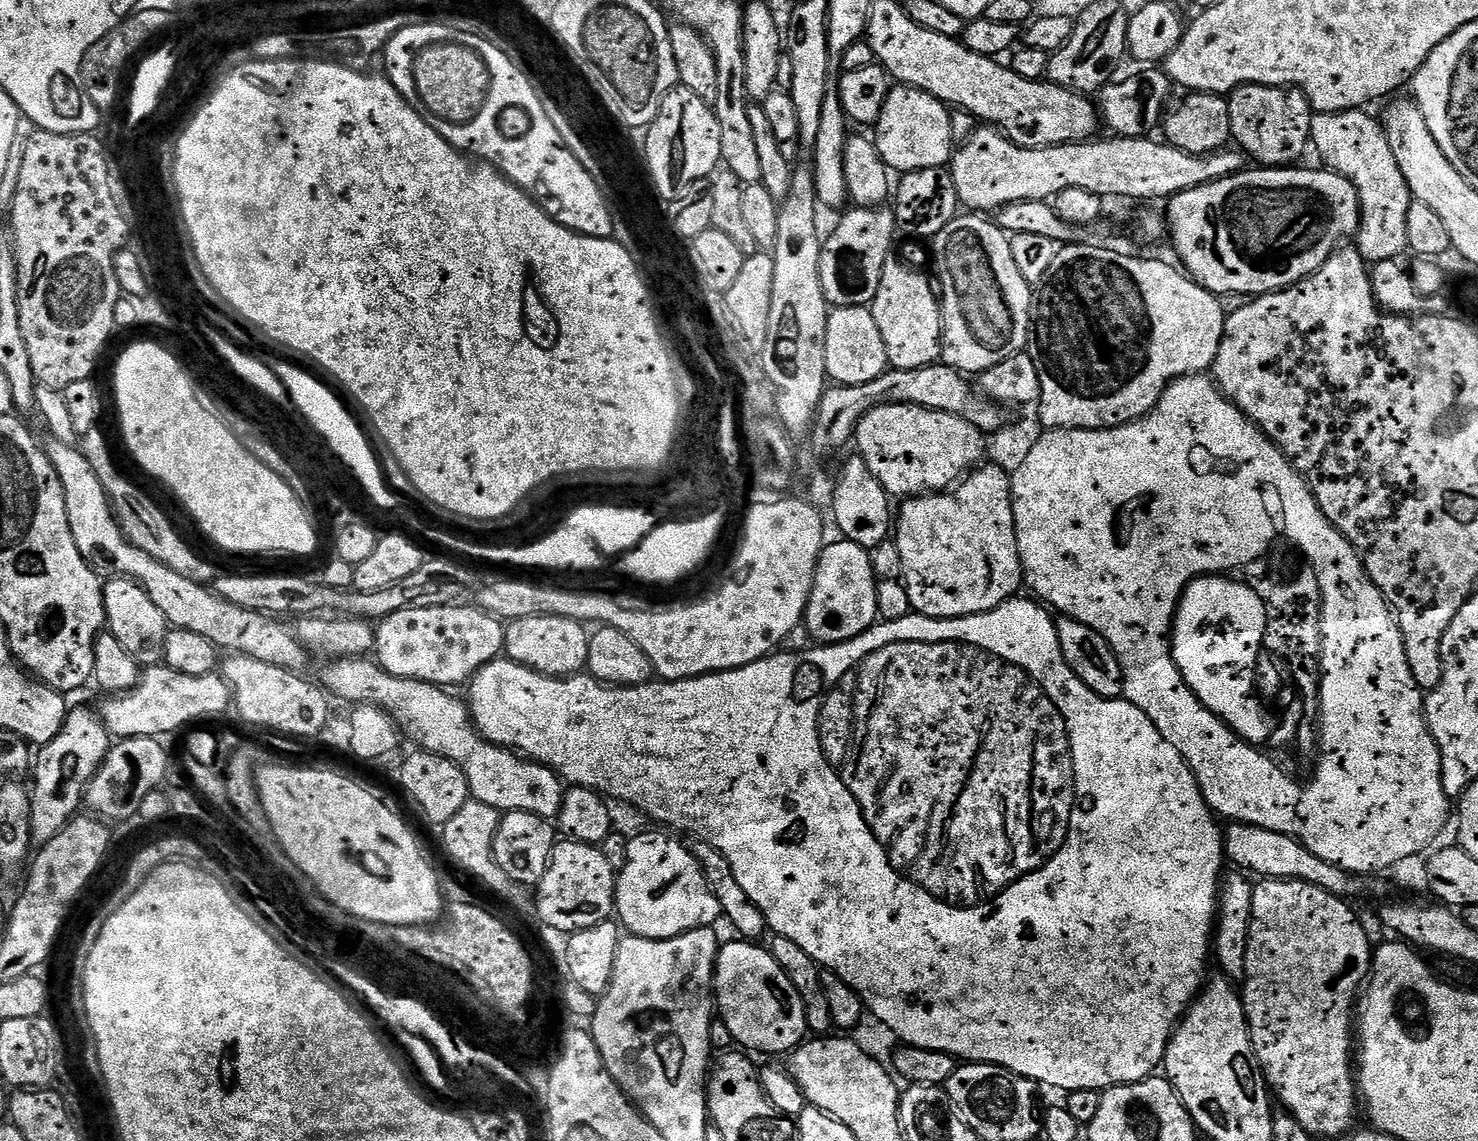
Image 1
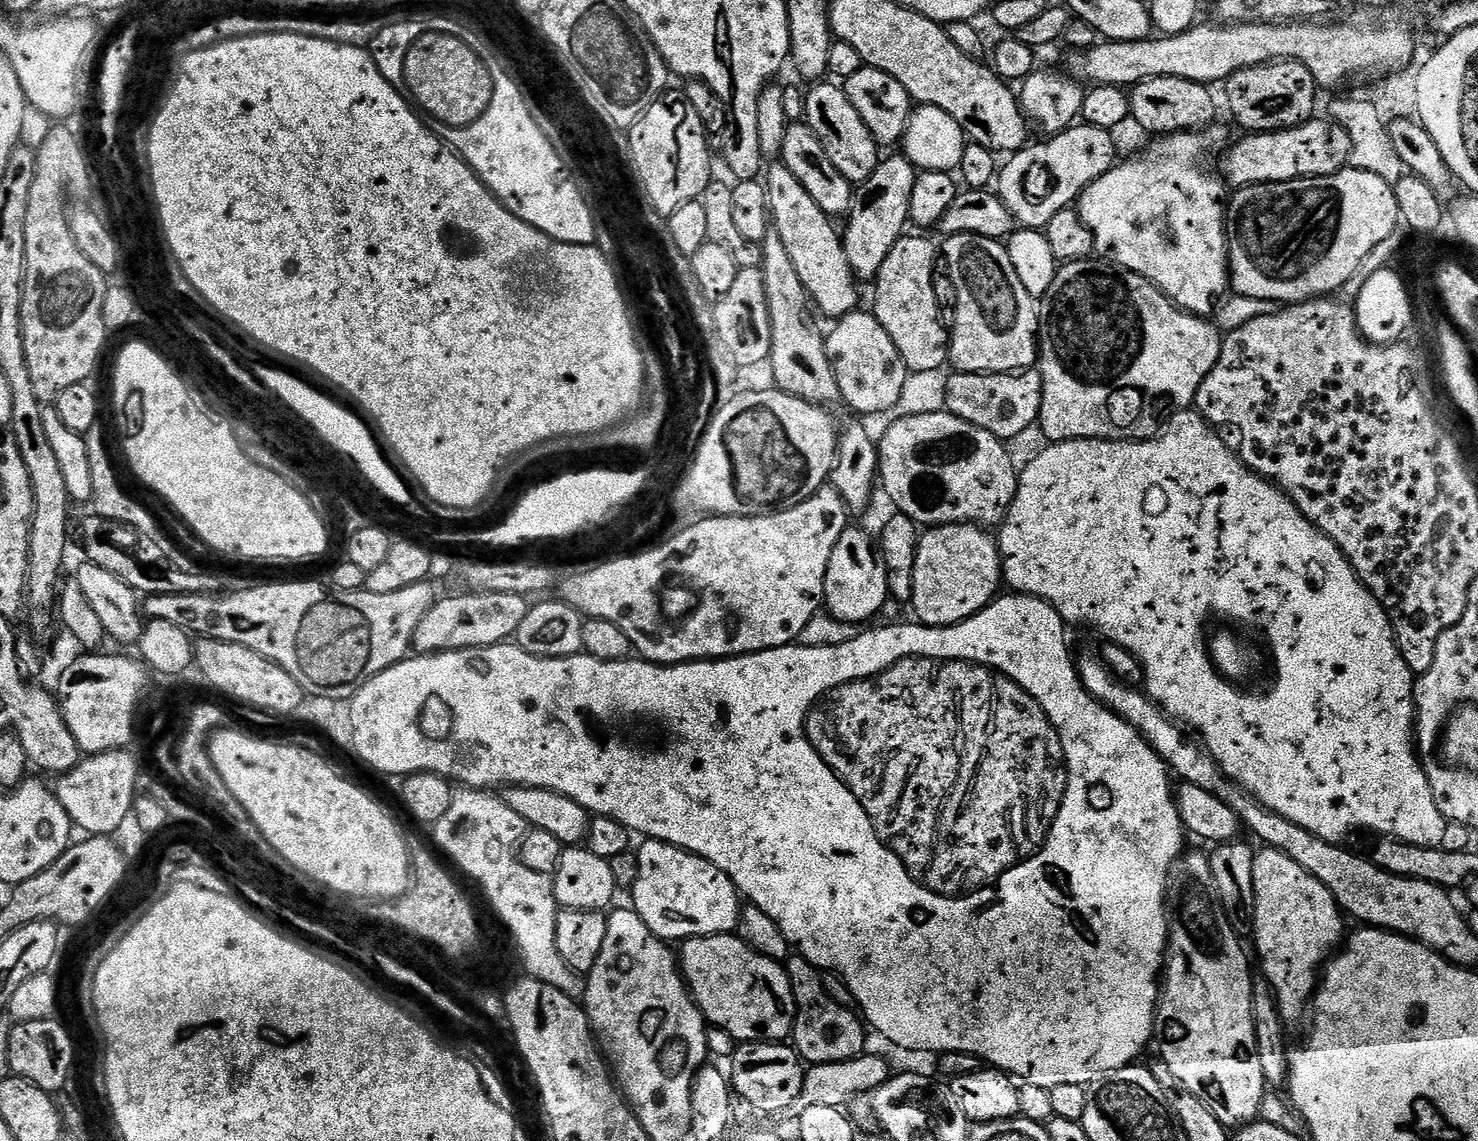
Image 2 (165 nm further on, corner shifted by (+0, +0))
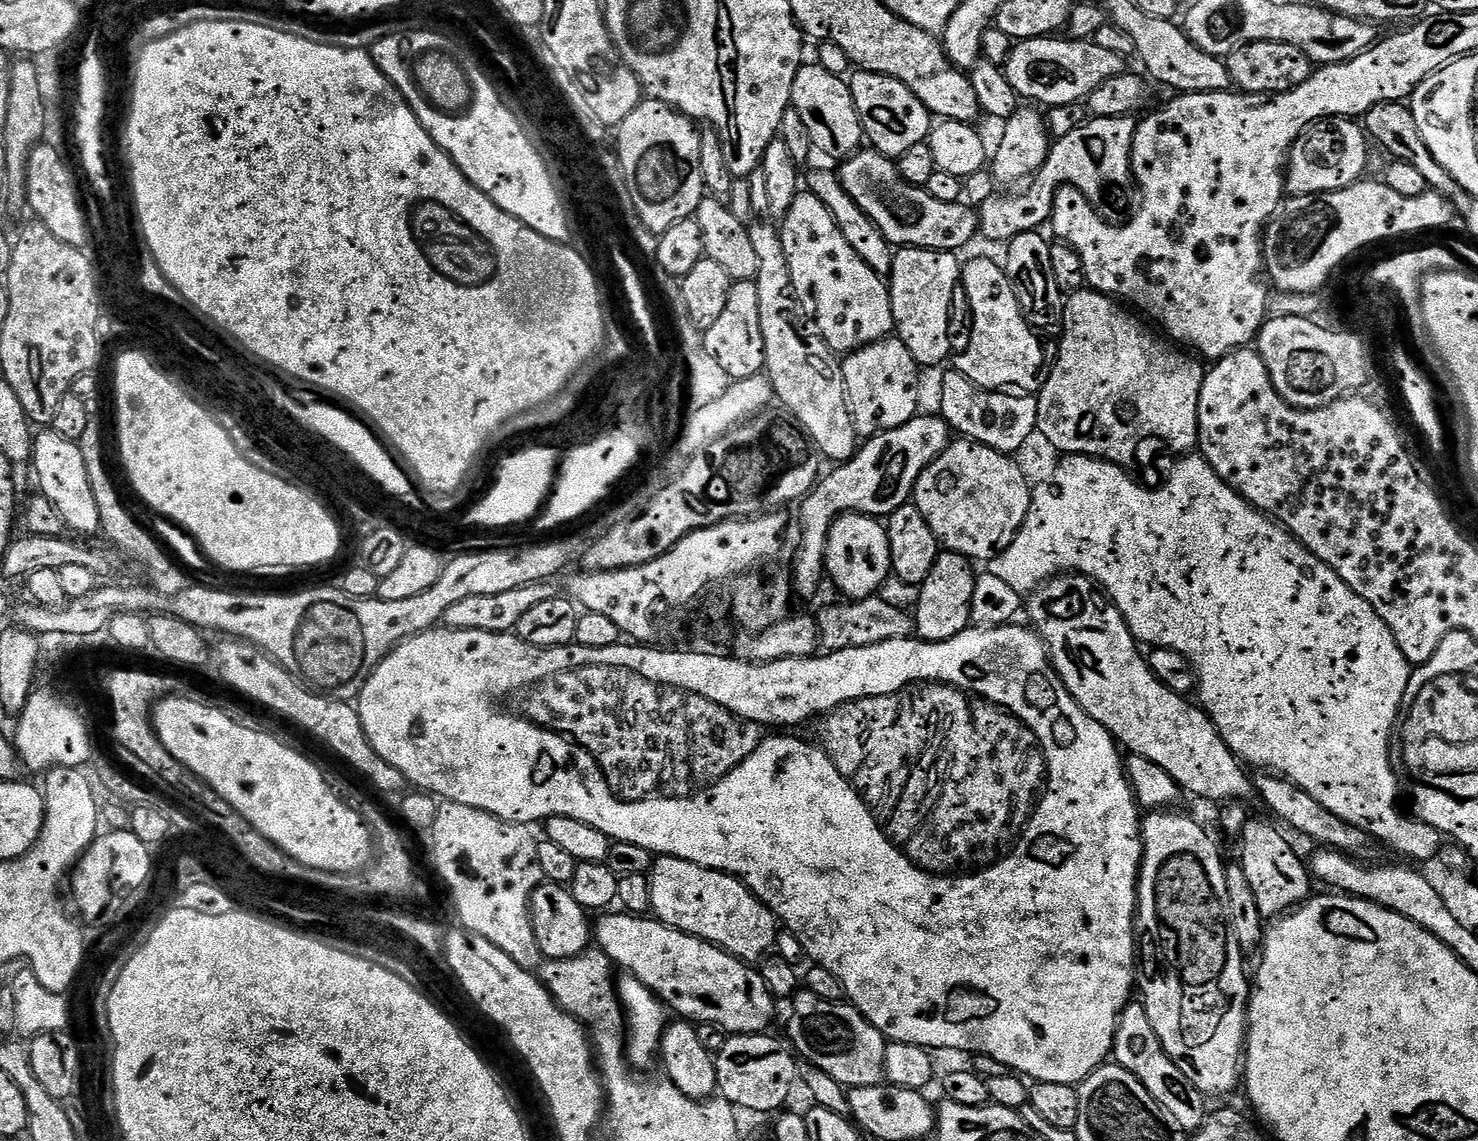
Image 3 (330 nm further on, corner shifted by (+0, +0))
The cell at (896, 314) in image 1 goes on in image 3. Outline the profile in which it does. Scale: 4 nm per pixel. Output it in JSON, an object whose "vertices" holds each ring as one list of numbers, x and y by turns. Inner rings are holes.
{"vertices":[[900,248,892,257,892,275,887,281,888,293,890,294,890,302,892,303,892,313,894,314,895,335,904,343,906,350,910,350,910,354,915,358,921,369,936,368,948,355,951,357,952,352,952,299,955,298,956,292,958,296,958,285,962,280,962,264,955,252,939,252,938,250,926,250,925,248]]}

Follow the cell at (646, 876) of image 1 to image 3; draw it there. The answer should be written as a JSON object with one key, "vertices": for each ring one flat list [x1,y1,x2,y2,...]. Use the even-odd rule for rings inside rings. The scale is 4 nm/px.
{"vertices":[[673,856,659,857,647,877,652,912,661,924,697,936,745,962,763,961,773,951,777,918,736,877]]}

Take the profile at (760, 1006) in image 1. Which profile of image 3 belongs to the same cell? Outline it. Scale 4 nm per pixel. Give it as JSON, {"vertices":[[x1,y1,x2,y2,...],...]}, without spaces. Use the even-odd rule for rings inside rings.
{"vertices":[[612,914,601,915,604,917,600,921,597,919,594,924,594,940,599,951,603,952,617,969,624,968,620,970,637,976,671,1011,673,1008,677,1012,677,1017,697,1025,714,1024,728,1034,760,1034,767,1029,764,1027,771,1022,777,1001,766,986,760,971,751,963,715,948,713,944,706,944,697,936,661,924,655,918,637,918,631,914,608,915]]}

